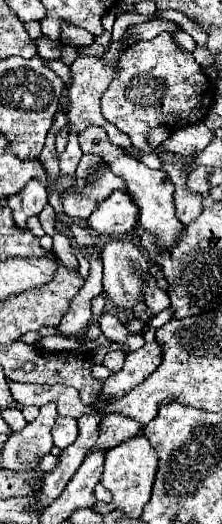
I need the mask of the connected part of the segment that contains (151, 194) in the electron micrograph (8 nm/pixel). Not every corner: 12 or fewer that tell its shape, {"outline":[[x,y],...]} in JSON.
{"outline":[[90,126],[84,154],[100,156],[136,196],[140,226],[170,248],[184,224],[174,184]]}

